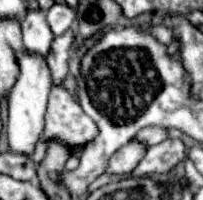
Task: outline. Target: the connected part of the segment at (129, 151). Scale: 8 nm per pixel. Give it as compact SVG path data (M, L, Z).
M130 139L124 147L120 147L112 155L110 165L108 165L108 173L120 173L120 175L130 173L140 163L140 159L144 157L144 153L146 153L146 147L140 141Z

